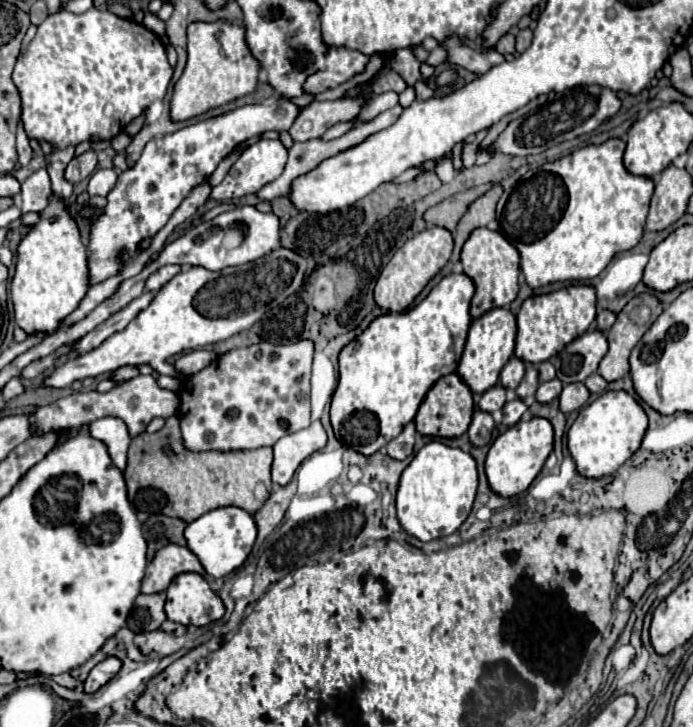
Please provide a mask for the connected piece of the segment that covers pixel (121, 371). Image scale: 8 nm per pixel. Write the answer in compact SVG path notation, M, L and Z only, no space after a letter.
M121 366L121 368L113 370L109 378L111 378L113 382L117 382L117 384L123 384L123 382L127 382L127 380L135 378L135 376L139 376L139 370L137 370L137 366Z

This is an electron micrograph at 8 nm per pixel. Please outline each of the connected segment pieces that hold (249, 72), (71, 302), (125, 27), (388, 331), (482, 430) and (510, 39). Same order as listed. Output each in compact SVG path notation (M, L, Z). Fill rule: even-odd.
M195 22L187 30L187 66L173 88L171 98L171 122L183 122L209 112L211 108L233 102L255 90L259 78L259 66L245 44L243 26L233 26L229 22Z
M51 196L49 206L41 212L41 222L33 226L33 230L21 240L17 250L17 272L10 281L10 298L15 304L15 322L27 334L53 334L59 330L63 318L67 318L83 300L89 290L89 268L87 268L87 248L81 242L79 230L65 204Z
M89 8L83 14L57 12L55 16L47 16L27 50L19 56L13 70L13 84L21 94L21 120L27 138L67 148L91 138L115 138L145 108L163 100L171 74L173 68L167 62L165 46L157 34L139 22Z
M449 274L429 292L429 296L421 304L405 310L403 314L391 312L375 318L361 336L357 336L341 350L339 384L331 402L331 426L335 438L341 444L353 448L363 456L371 456L385 448L405 428L405 424L409 424L415 418L417 408L423 402L427 390L441 376L447 376L457 370L467 340L467 330L471 324L469 304L473 294L475 284L469 276Z
M475 410L473 414L473 420L471 420L471 426L469 426L469 442L477 448L485 446L491 442L491 434L493 434L493 428L495 428L495 422L491 418L491 414L485 414L481 410Z
M511 34L501 36L501 40L497 42L495 50L497 50L499 54L515 54L515 36L511 36Z

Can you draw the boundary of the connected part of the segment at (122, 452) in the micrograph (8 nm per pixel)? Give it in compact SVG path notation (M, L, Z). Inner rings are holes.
M105 416L105 418L91 422L89 432L93 434L93 438L99 438L105 442L105 446L109 448L109 456L111 456L113 464L119 470L125 470L127 448L131 442L131 436L129 436L125 422L121 418L115 418L115 416Z

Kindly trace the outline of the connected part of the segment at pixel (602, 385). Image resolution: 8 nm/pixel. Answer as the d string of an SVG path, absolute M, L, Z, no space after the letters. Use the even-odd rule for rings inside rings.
M591 374L583 384L587 386L587 390L589 390L591 394L603 394L603 392L607 390L607 382L605 382L599 374Z

